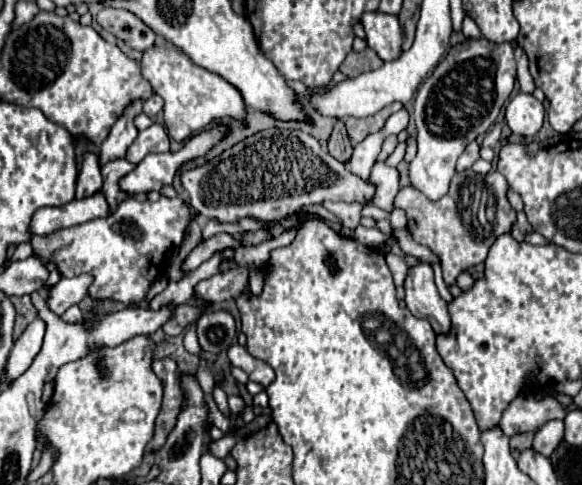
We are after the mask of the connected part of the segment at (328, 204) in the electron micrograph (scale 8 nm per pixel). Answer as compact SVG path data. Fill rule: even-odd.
M324 201L322 205L340 219L343 227L354 230L358 226L361 210L367 204Z

